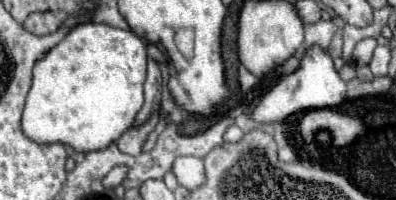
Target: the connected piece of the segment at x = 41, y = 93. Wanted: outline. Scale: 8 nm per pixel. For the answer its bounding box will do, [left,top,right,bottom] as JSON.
[23,24,147,152]

